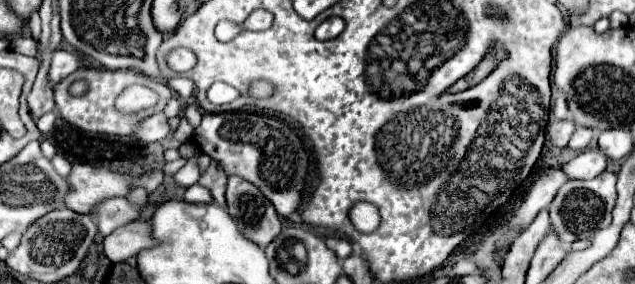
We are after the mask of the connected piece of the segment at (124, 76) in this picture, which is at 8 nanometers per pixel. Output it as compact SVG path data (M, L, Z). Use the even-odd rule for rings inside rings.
M80 69L80 71L74 71L74 73L68 75L62 83L58 83L54 86L54 100L57 108L60 109L60 115L62 119L66 119L70 125L78 127L78 129L84 129L88 133L106 133L106 135L130 135L130 131L134 131L134 125L138 123L138 119L142 119L144 115L142 113L136 113L136 115L124 115L120 111L114 109L114 101L116 97L130 85L146 85L150 87L152 91L156 91L160 95L160 101L156 107L152 109L146 109L146 111L162 111L166 101L172 97L172 91L160 83L160 81L154 81L154 79L146 79L142 73L136 73L136 71L108 71L108 69ZM74 81L86 81L88 85L88 91L80 97L74 97L70 95L70 85Z

